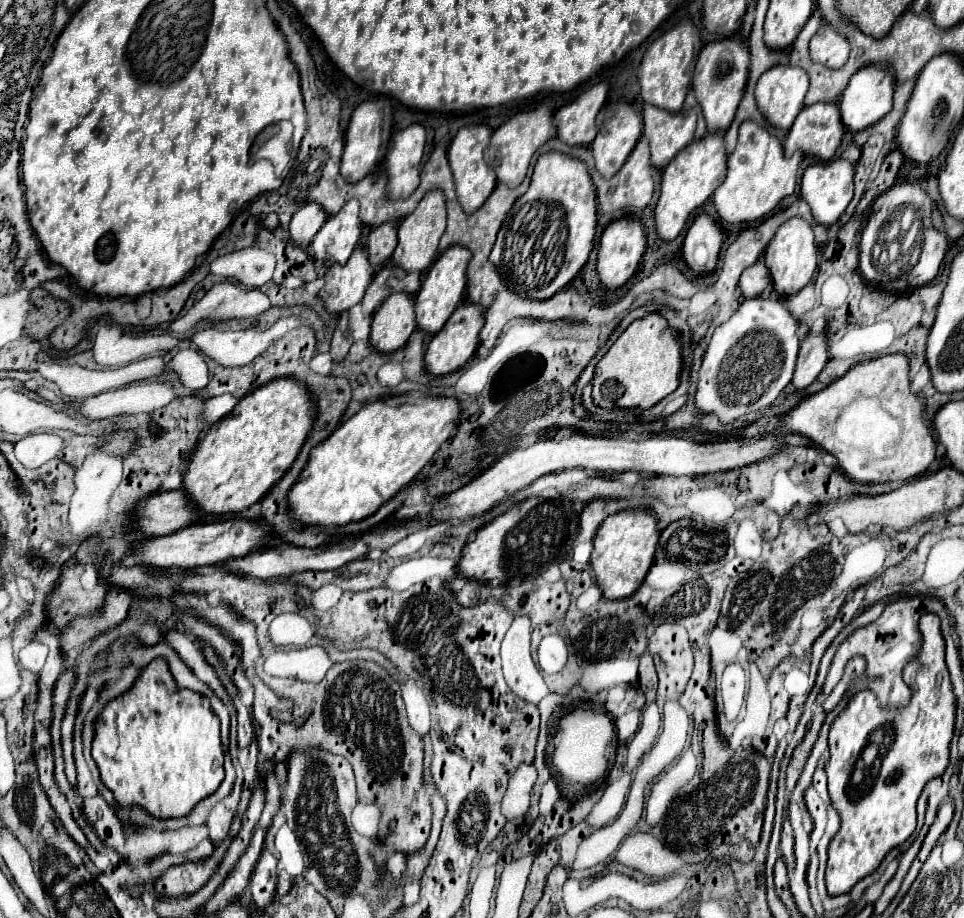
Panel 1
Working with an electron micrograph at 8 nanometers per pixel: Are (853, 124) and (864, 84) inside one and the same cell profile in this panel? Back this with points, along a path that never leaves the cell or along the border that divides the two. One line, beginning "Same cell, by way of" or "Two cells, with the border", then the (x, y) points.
Same cell, by way of (859, 104)

